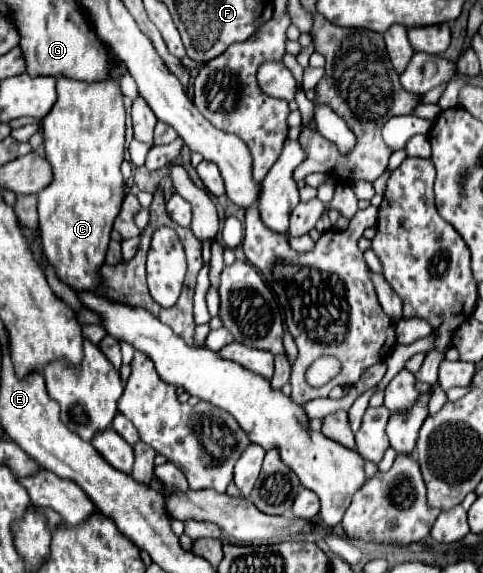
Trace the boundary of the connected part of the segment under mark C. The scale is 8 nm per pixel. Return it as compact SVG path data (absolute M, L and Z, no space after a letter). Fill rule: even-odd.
M66 76L56 80L58 100L48 116L42 118L42 136L46 160L52 166L52 182L38 194L38 214L40 214L40 236L48 260L56 268L58 278L70 288L84 292L96 290L100 284L98 268L104 264L106 248L110 242L110 230L122 206L124 178L120 166L124 162L124 102L120 92L120 82L108 78L104 82L80 82Z

